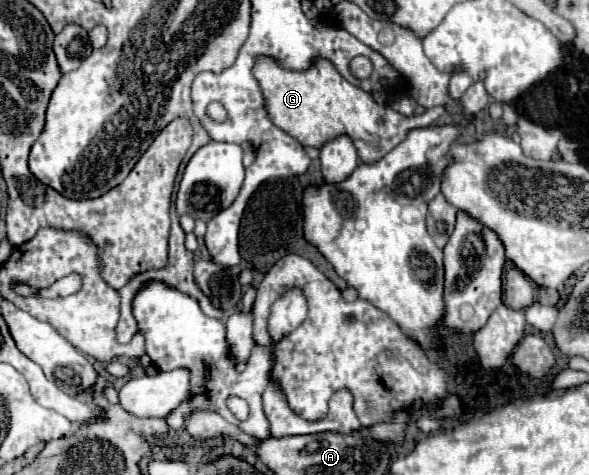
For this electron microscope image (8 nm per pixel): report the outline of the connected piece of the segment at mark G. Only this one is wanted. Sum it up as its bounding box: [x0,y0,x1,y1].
[253,57,445,163]

